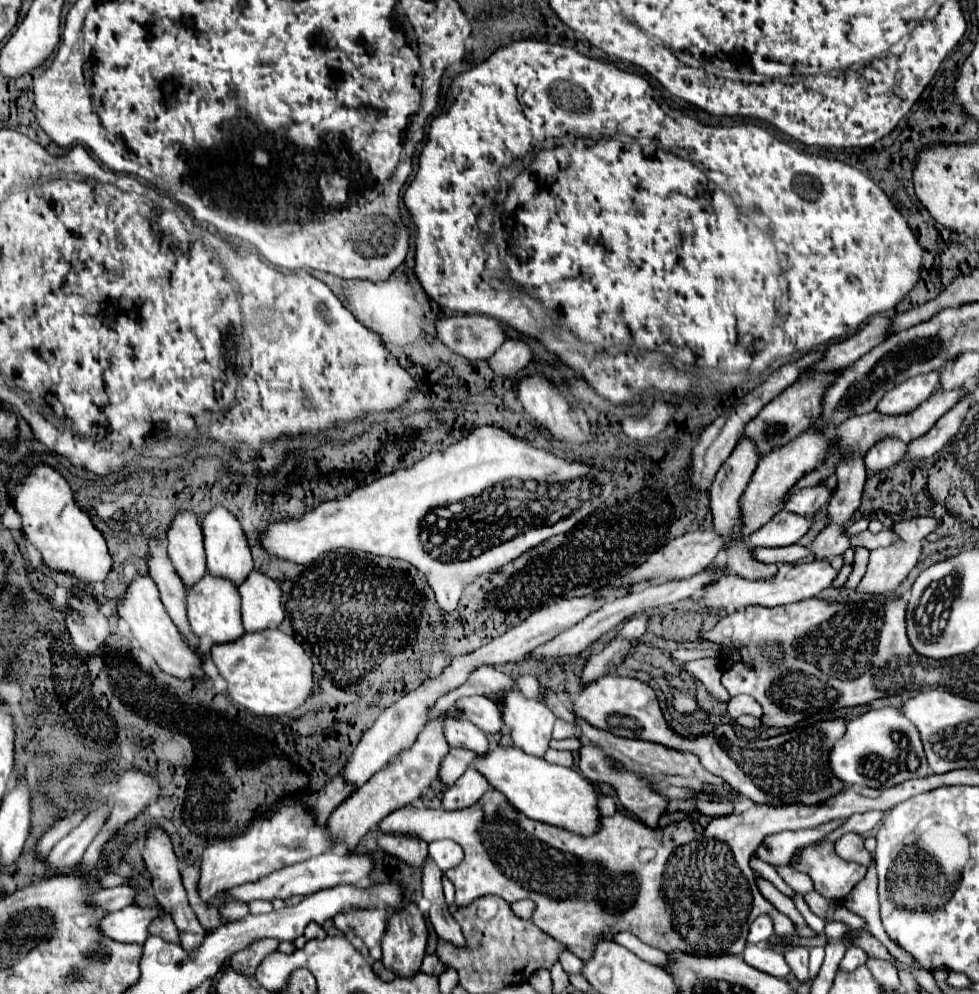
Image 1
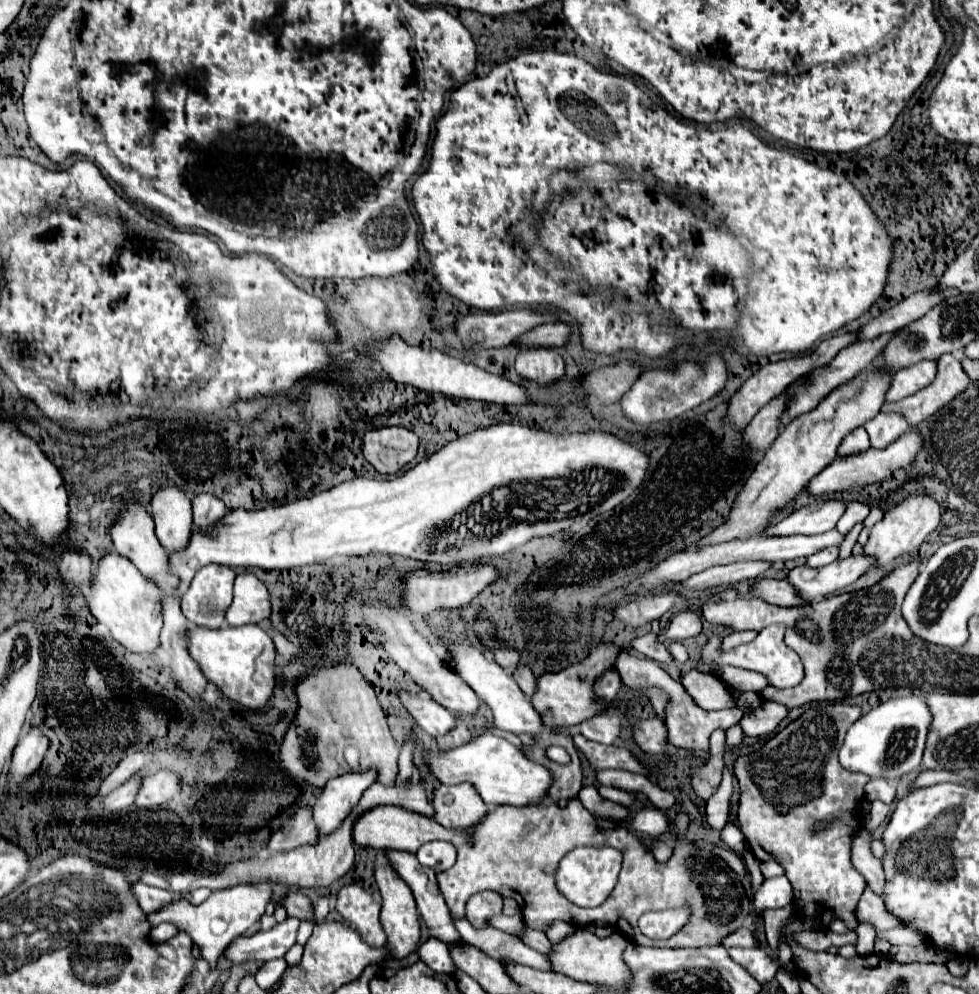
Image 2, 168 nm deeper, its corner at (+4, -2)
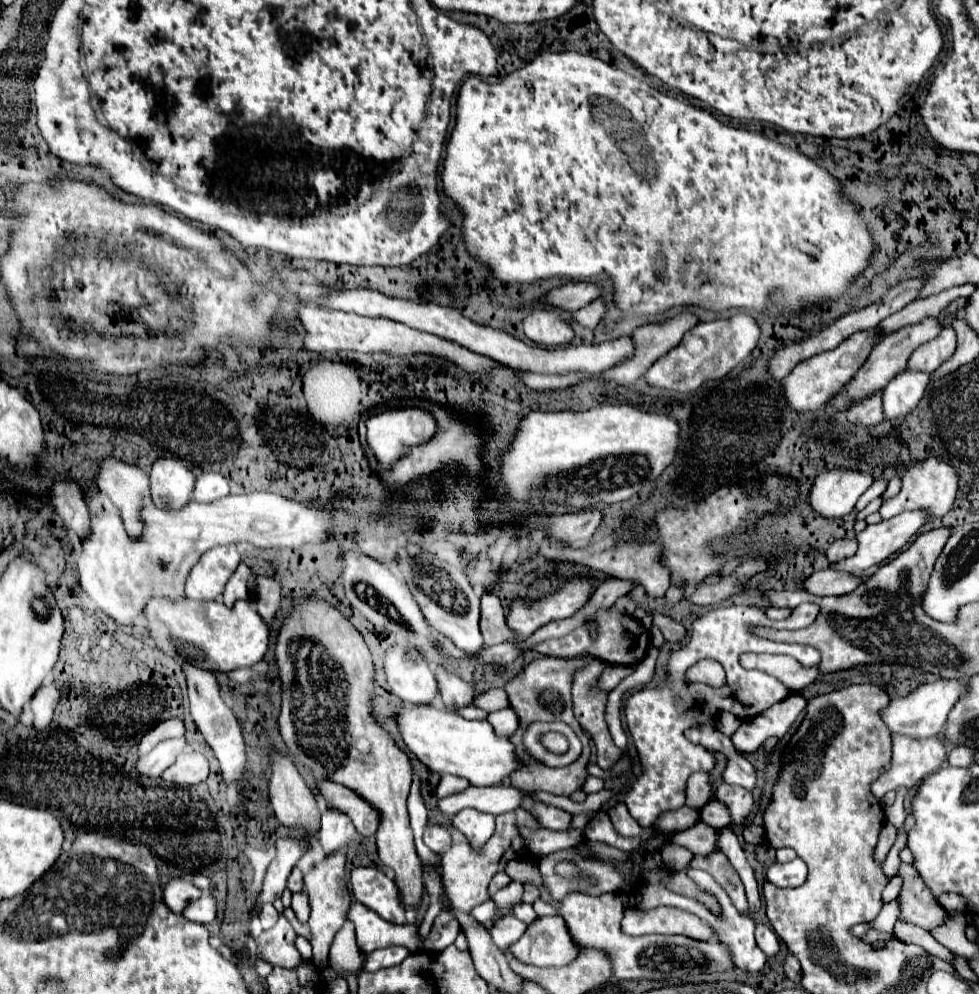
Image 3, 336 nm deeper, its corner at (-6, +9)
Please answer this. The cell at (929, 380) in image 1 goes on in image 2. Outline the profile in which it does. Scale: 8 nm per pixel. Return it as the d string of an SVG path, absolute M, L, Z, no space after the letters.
M918 361L914 367L904 367L894 373L892 387L886 393L886 401L898 401L914 395L922 387L928 387L936 377L936 361Z

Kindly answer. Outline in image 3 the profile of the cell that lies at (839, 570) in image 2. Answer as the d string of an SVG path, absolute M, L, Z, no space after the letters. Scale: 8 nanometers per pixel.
M922 510L916 512L902 512L896 518L890 520L882 520L878 524L868 526L864 532L858 534L858 550L854 556L844 558L842 562L830 564L834 570L838 572L848 572L848 574L862 574L872 566L880 566L886 558L890 558L892 554L896 554L904 544L908 544L908 540L916 534L916 530L926 522L926 514Z

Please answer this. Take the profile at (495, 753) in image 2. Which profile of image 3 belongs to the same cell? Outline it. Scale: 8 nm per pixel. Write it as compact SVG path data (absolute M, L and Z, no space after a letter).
M406 706L398 712L398 728L410 752L432 772L466 778L472 786L500 786L510 782L510 774L524 762L516 754L516 746L508 736L498 736L488 720L466 720L456 712L438 710L434 706Z

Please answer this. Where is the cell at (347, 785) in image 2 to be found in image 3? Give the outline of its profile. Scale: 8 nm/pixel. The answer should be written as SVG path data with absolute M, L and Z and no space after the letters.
M332 808L322 810L322 824L318 832L320 846L326 854L334 850L344 850L350 838L354 836L354 824L344 816L344 812L332 812Z

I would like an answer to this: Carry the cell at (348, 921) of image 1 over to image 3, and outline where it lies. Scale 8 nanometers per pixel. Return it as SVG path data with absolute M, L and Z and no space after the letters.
M354 868L350 876L354 898L392 924L406 924L406 912L398 888L378 868Z

